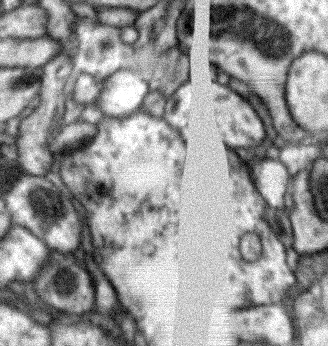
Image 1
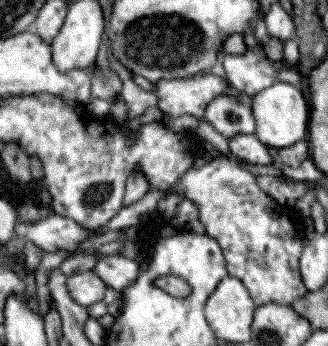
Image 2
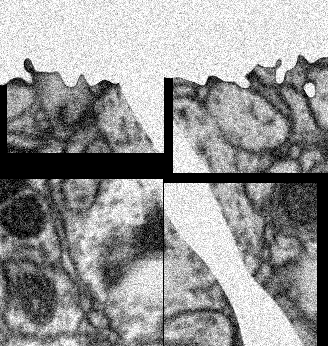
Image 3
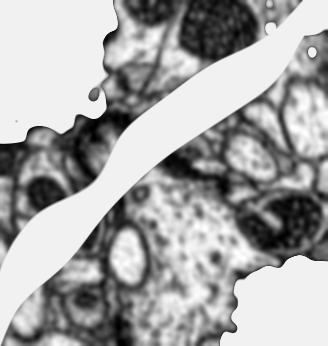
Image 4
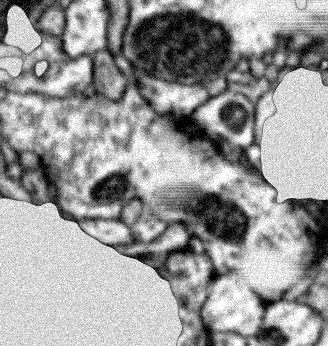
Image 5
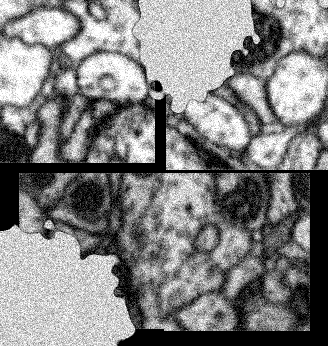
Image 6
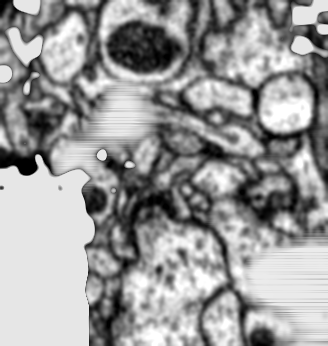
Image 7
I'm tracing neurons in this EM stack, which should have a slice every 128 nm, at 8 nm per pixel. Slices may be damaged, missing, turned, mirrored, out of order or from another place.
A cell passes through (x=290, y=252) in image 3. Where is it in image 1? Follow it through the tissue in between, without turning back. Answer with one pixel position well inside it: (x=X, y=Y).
(x=311, y=233)

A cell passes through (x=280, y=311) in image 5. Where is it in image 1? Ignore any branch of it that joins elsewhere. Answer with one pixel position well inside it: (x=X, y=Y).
(x=256, y=324)

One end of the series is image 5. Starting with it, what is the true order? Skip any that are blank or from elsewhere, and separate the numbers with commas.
5, 2, 7, 4, 6, 1, 3

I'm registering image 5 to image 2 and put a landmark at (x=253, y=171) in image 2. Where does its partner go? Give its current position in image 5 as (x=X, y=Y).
(x=255, y=174)

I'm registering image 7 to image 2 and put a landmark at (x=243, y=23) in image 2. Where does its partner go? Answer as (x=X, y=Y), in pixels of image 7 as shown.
(x=243, y=27)

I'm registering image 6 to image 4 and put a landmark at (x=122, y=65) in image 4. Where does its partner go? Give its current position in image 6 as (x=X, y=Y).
(x=128, y=61)

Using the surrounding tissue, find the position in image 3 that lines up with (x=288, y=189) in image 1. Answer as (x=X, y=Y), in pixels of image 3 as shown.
(x=276, y=187)

